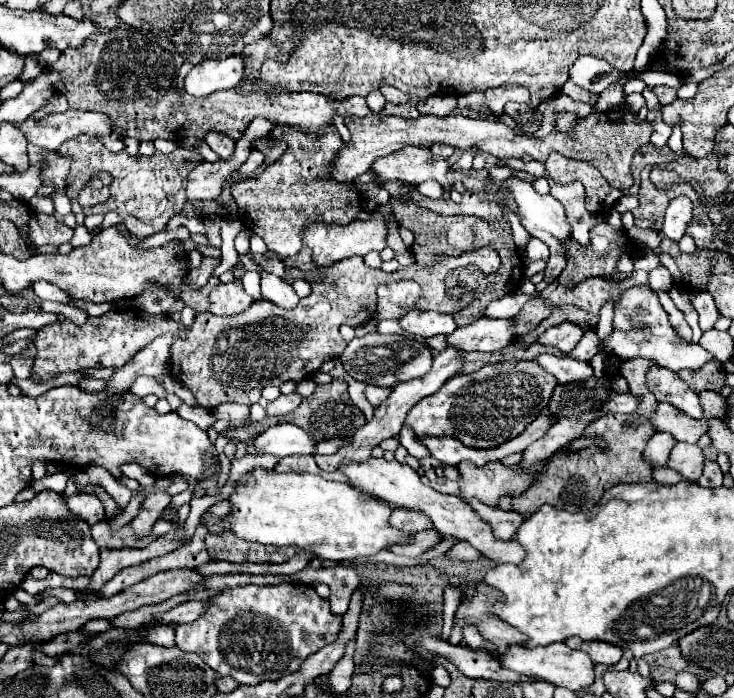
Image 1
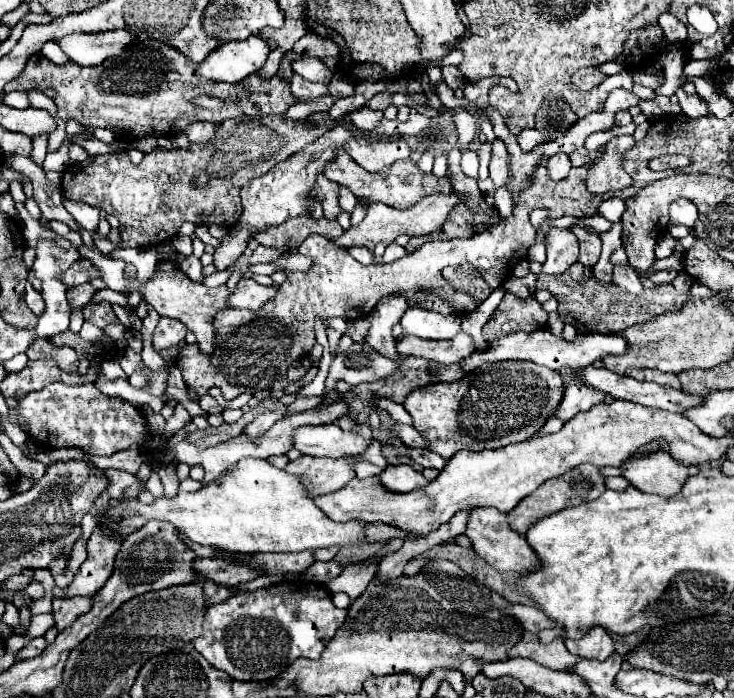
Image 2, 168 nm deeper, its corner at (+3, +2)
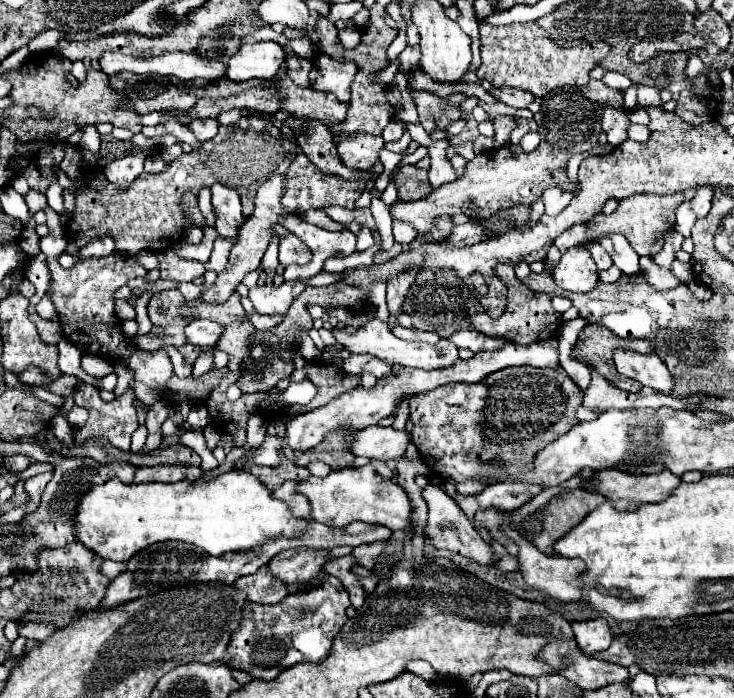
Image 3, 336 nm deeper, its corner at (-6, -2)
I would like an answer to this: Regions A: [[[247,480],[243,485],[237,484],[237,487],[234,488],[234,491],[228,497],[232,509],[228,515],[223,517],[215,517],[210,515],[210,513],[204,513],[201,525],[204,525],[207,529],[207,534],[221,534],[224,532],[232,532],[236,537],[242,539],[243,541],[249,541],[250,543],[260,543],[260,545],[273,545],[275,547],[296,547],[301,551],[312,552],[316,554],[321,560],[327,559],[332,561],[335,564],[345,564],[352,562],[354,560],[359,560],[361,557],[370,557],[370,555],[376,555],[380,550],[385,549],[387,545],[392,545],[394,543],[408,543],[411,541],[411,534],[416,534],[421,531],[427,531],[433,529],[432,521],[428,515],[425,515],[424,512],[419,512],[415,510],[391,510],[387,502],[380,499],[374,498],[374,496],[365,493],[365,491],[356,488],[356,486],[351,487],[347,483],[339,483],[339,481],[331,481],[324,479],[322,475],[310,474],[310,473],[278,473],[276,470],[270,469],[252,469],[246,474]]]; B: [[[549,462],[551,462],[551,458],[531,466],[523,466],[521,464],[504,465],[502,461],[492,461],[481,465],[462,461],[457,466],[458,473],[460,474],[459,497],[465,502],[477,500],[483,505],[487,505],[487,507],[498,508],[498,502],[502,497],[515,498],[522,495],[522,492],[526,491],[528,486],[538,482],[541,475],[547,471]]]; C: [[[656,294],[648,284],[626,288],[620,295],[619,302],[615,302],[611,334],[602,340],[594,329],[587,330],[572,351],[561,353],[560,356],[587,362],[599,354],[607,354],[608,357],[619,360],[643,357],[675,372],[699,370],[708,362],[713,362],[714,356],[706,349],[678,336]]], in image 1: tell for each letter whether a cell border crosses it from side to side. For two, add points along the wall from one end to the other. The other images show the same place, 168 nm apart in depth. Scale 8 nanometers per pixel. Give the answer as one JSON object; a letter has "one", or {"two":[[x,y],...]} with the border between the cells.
{"A":{"two":[[391,510],[388,517],[390,525],[410,534]]},"B":"one","C":"one"}

